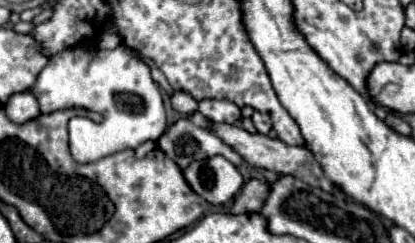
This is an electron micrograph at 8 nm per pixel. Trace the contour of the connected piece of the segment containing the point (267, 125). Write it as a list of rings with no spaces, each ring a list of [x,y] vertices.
[[[255,111],[251,119],[253,119],[253,125],[255,125],[255,129],[257,129],[259,133],[267,135],[267,133],[271,131],[271,117],[269,117],[267,113],[259,113],[259,111]]]

